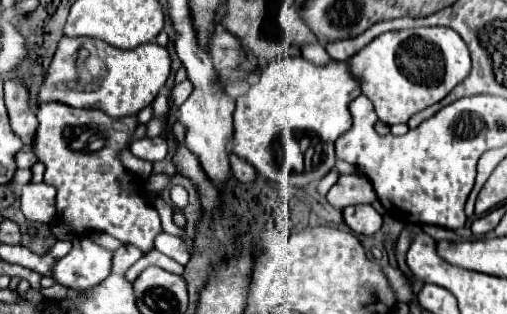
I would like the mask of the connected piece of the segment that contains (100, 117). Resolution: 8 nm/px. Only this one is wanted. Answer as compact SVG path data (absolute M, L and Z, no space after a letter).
M47 101L37 109L39 127L35 131L31 151L45 165L45 183L57 189L57 217L65 223L73 237L85 237L91 233L109 233L125 245L135 245L143 253L153 249L155 237L163 233L157 209L145 199L143 189L137 185L137 176L125 168L119 153L129 147L133 133L139 125L137 115L111 117L101 109L75 109L59 101Z

